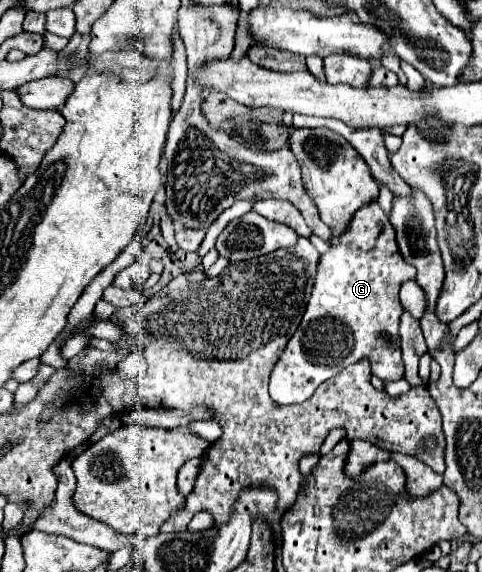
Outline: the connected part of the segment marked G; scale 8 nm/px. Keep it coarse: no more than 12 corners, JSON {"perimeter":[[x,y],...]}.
{"perimeter":[[377,202],[319,260],[271,372],[303,402],[361,358],[401,380],[401,260]]}

